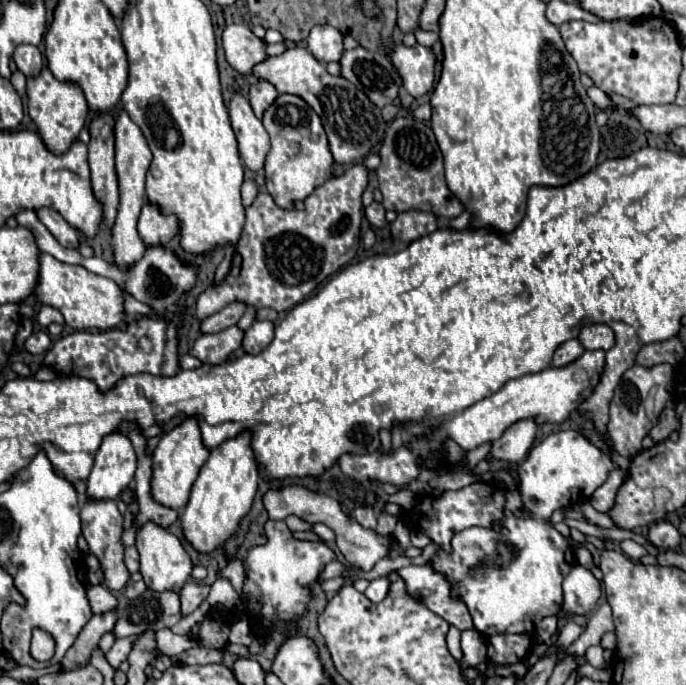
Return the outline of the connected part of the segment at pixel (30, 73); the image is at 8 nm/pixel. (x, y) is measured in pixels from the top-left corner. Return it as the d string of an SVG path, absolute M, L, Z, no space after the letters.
M20 44L14 52L14 62L18 66L18 70L26 76L26 78L36 78L40 76L44 62L42 62L42 54L36 46L30 44Z

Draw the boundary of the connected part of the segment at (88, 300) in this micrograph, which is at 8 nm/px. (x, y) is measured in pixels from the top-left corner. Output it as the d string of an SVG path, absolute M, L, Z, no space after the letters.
M48 254L40 256L40 284L36 288L36 300L40 304L58 308L66 324L74 330L90 330L90 328L112 330L126 322L126 310L124 310L126 296L114 280L92 274L82 266L70 266L58 262Z

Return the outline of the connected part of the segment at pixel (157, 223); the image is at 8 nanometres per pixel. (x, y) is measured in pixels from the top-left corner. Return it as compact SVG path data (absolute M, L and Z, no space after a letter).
M144 204L138 218L138 234L146 246L166 246L178 232L176 216L160 216L152 204Z

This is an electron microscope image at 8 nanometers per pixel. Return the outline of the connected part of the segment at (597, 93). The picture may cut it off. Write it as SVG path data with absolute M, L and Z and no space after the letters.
M592 86L592 88L588 88L588 96L590 96L590 100L598 106L598 108L602 108L602 110L610 110L610 108L616 108L608 98L606 98L606 94L600 90L600 88L596 88L596 86Z

